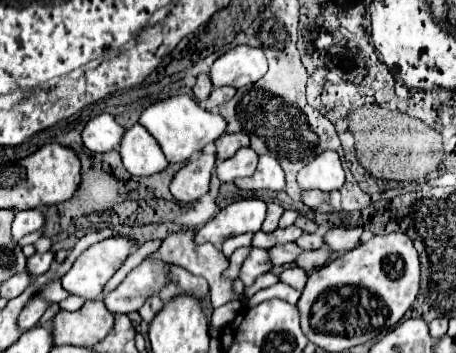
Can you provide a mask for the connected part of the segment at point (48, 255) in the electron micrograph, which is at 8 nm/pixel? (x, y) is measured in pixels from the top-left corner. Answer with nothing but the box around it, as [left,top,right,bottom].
[28,252,54,276]

